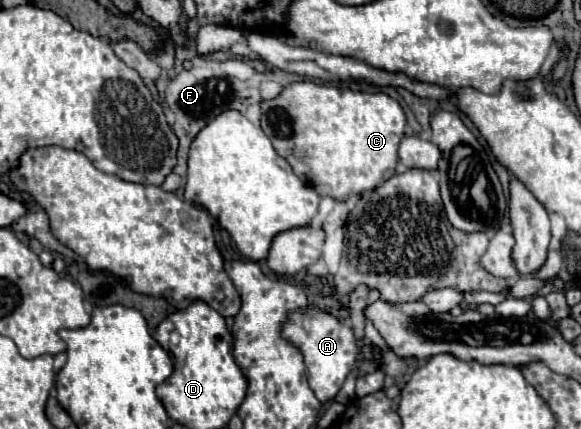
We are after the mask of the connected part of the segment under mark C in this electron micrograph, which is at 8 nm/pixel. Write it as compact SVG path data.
M293 82L285 86L277 98L261 102L261 130L273 142L277 154L291 164L297 178L313 186L321 196L331 196L335 200L347 200L349 194L375 190L395 174L397 160L407 168L437 168L437 162L441 158L437 146L419 136L403 136L405 122L407 120L399 102L383 92L353 92L349 88L343 90L337 86L323 86L315 82Z

